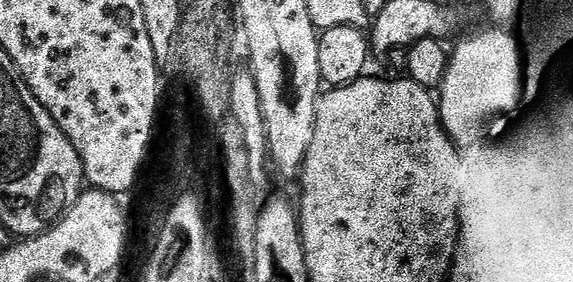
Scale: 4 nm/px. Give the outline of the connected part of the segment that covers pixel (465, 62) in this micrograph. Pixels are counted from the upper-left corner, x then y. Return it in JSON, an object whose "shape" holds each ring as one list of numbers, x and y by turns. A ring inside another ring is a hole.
{"shape":[[500,26,489,27,489,32,472,32,464,36,456,44,456,49,450,52,446,67,438,83,440,89,440,124,444,132,457,144,457,149,463,150,477,143,484,132,484,127,495,118,499,112,508,108,508,103,518,96,518,86,512,82,512,74,516,72,520,54,517,50,517,39],[492,60,501,60,504,69,500,76,488,76,484,68,492,64]]}

